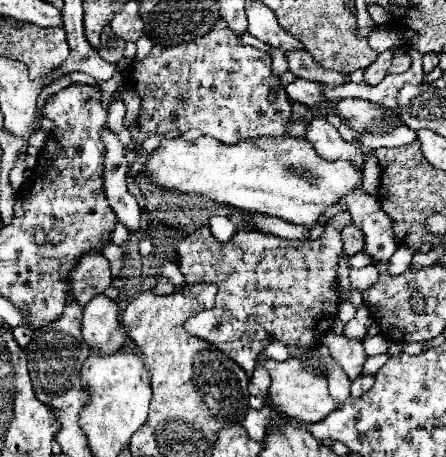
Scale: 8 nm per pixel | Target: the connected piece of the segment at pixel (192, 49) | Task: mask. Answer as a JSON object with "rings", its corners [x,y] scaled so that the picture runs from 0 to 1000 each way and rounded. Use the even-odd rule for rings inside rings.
{"rings":[[[489,44],[466,79],[444,88],[399,96],[399,101],[359,101],[350,96],[336,118],[296,140],[283,158],[283,179],[305,193],[318,214],[309,276],[332,293],[377,293],[377,289],[417,289],[426,280],[453,284],[453,293],[475,298],[502,315],[529,315],[556,302],[583,298],[646,298],[646,254],[655,245],[655,223],[637,201],[628,171],[610,162],[610,127],[601,114],[587,114],[565,101],[538,101],[534,79],[511,66],[502,44]],[[619,201],[619,219],[605,219],[605,206]]]}

